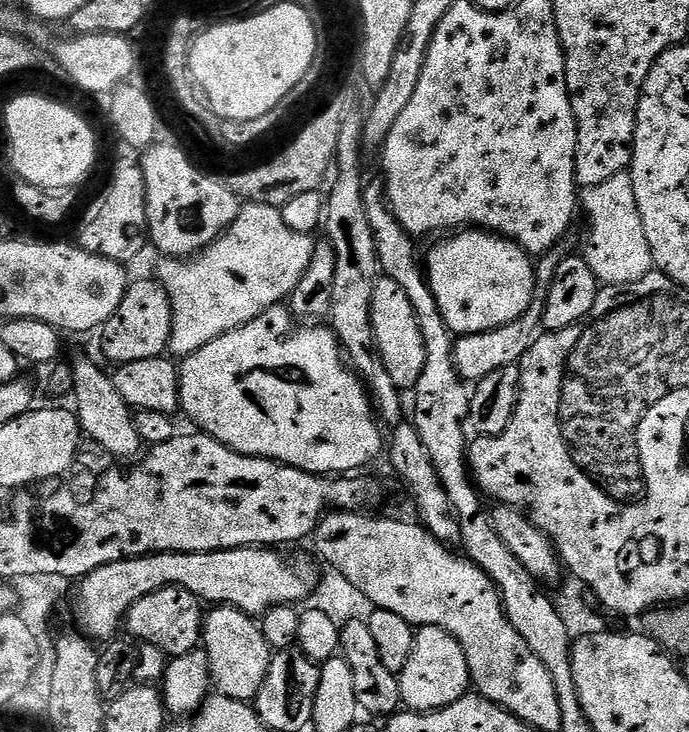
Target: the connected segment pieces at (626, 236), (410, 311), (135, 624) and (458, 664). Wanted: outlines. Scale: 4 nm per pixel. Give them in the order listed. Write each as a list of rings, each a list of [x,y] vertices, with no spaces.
[[[628,172],[583,189],[582,212],[588,215],[588,236],[592,239],[586,259],[601,285],[633,284],[653,271],[646,226],[642,226],[642,214],[638,214],[638,198],[634,198],[634,182]]]
[[[381,275],[373,288],[372,324],[375,346],[391,378],[401,390],[415,389],[418,378],[422,378],[422,368],[426,366],[426,342],[422,340],[422,330],[418,326],[414,306],[410,306],[410,298],[406,298],[406,290],[402,290],[398,282],[394,282],[386,275]]]
[[[163,588],[146,598],[138,598],[126,617],[126,632],[137,636],[137,641],[153,644],[171,658],[201,647],[204,634],[205,605],[185,588]]]
[[[423,626],[414,638],[414,650],[410,650],[410,658],[406,658],[406,666],[399,672],[400,698],[405,709],[414,712],[437,712],[439,708],[450,706],[469,695],[470,677],[468,663],[462,646],[446,630],[438,626]]]

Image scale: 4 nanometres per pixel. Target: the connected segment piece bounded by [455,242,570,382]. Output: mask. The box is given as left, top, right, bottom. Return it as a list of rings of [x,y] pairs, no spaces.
[[[564,242],[555,244],[549,252],[545,252],[543,256],[535,261],[536,297],[532,299],[531,306],[526,310],[526,314],[522,314],[522,318],[518,318],[501,328],[495,328],[489,332],[479,332],[473,336],[462,336],[455,341],[456,369],[459,370],[460,377],[465,382],[478,382],[482,378],[494,374],[494,370],[502,370],[511,364],[519,365],[520,359],[530,350],[530,346],[541,331],[544,305],[548,299],[550,286],[554,282],[554,274],[560,263],[570,254],[570,248],[567,248],[566,245],[567,243]]]

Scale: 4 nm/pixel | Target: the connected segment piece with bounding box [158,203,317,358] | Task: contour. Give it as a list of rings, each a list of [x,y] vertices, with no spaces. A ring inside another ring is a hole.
[[[245,203],[236,220],[209,248],[191,258],[165,259],[158,279],[168,291],[172,303],[171,351],[176,351],[180,358],[194,354],[222,334],[258,318],[258,314],[283,305],[291,297],[298,282],[302,282],[314,258],[317,241],[312,239],[309,233],[290,230],[281,209],[269,204]]]

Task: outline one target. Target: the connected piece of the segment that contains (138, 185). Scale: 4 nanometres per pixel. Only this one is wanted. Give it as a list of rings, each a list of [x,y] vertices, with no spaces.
[[[124,160],[112,172],[108,185],[93,198],[80,220],[79,247],[85,248],[90,254],[98,254],[102,258],[110,258],[125,266],[131,265],[131,260],[136,260],[143,250],[144,244],[149,243],[148,219],[146,218],[146,178],[144,169],[139,163],[132,160]]]

